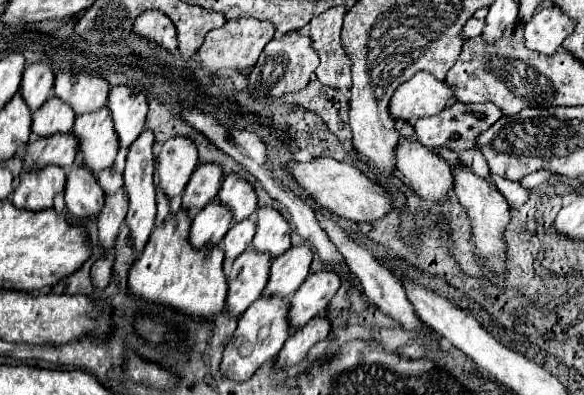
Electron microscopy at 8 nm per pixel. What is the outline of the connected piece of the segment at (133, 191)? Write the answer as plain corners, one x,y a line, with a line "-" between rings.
144,130
132,144
128,158
126,158
126,168
124,168
124,188
130,198
130,208
126,214
126,224
130,228
132,244
136,252
142,252
142,248
148,242
148,236
154,228
154,216
156,216
156,188
154,188
154,154
152,154
152,144
154,144
154,132

